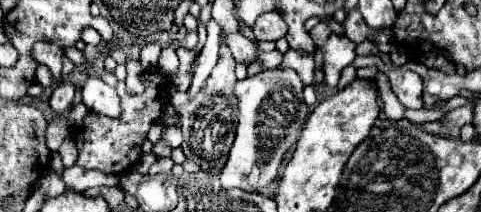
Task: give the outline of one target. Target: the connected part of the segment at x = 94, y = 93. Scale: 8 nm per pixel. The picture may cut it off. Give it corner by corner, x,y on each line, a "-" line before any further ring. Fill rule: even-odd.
88,77
88,81
82,87
84,105
94,113
100,113
106,117
118,117
122,113
120,97
114,91
110,93
110,89
112,87
108,87
98,77

